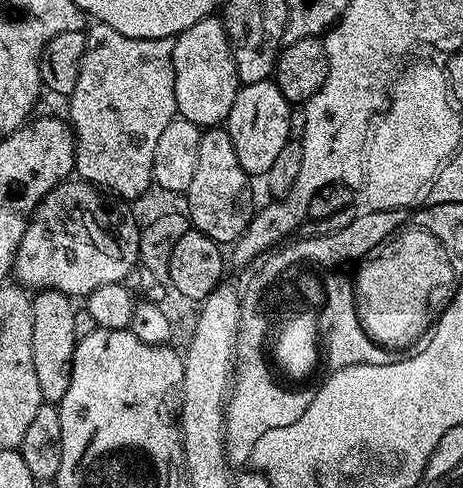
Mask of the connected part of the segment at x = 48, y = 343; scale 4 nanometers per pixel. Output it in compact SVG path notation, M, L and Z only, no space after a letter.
M38 290L31 295L32 315L34 316L34 337L30 339L30 349L34 352L34 372L38 375L38 388L42 392L45 403L58 404L62 396L66 396L66 388L70 388L70 372L72 357L76 351L77 336L74 332L74 316L77 307L72 306L73 299L57 290Z

